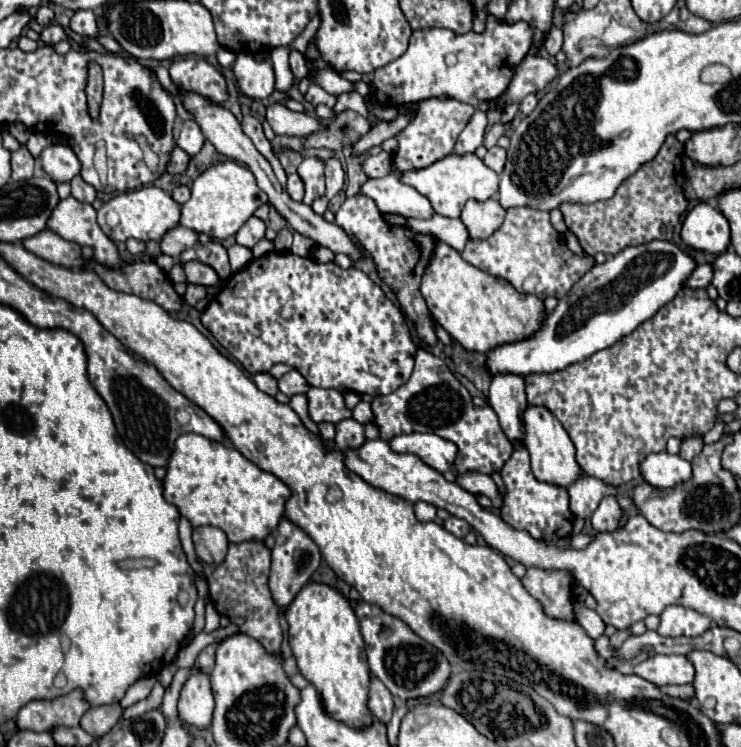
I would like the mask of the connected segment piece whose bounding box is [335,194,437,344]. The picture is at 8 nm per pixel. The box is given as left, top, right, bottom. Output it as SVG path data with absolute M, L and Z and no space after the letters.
M355 194L355 196L347 198L335 214L335 224L339 224L351 238L359 240L359 244L365 248L365 252L373 258L379 276L395 292L401 308L413 320L417 338L425 344L435 344L437 336L435 336L435 330L433 330L433 322L429 318L427 304L425 304L423 296L419 294L421 276L423 276L423 272L429 264L431 252L435 248L435 238L415 234L415 232L411 232L409 228L403 228L403 226L389 226L385 222L383 214L377 210L375 202L371 198L367 198L365 194Z

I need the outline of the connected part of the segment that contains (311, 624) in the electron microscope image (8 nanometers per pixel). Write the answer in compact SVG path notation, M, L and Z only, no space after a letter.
M309 582L287 606L285 618L289 624L289 644L293 656L297 658L297 666L301 674L311 684L315 684L327 712L331 712L331 716L335 716L337 720L347 720L347 724L363 724L363 720L367 720L367 716L371 714L379 716L379 720L387 724L391 720L395 700L391 692L387 692L385 684L375 676L371 676L367 700L369 668L365 644L355 610L341 594L341 590L319 582Z

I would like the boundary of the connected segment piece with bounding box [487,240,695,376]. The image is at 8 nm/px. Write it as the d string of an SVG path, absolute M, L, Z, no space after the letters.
M651 240L641 246L625 248L609 256L607 262L593 266L569 294L559 300L555 310L543 318L541 328L531 338L497 346L489 352L487 368L491 374L519 372L519 376L527 376L531 372L555 372L583 362L631 334L663 304L671 302L693 270L693 256L685 254L675 242Z

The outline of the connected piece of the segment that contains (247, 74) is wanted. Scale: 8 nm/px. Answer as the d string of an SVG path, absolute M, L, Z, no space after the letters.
M263 60L259 64L247 64L247 66L235 64L233 72L241 90L249 98L265 100L275 90L275 74L273 74L273 64L269 60Z

